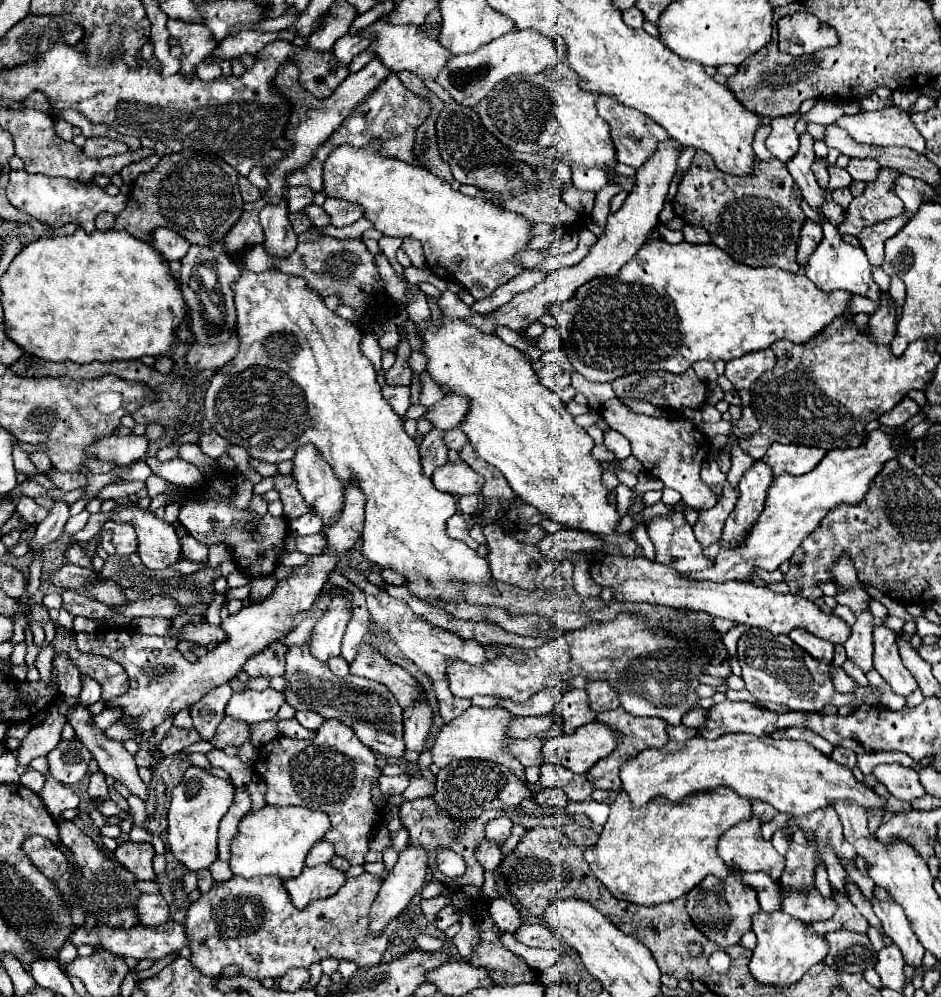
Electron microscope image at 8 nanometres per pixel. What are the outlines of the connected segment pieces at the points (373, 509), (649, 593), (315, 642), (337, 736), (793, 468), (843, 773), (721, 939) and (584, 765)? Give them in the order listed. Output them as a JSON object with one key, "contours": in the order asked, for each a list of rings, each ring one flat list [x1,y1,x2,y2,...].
{"contours":[[[231,257,239,271,241,271,241,277,239,281,235,281,231,287,233,287,233,293,235,293,235,307,237,307,237,337,239,337,239,351,233,359,231,365,225,365,221,367,209,387,207,387,207,393,205,393,205,417,207,421,211,423,211,427,225,439,229,439,233,445,239,445,243,449,249,451,251,457,259,459,259,461,267,461,267,463,281,463,285,459,291,459,295,455,295,451,303,445,313,445,319,455,333,467,337,479,343,483,343,485,357,485,361,489,361,493,365,495,365,513,367,513,367,519,365,519,365,531,361,535,361,547,363,547,363,555,381,565,381,567,389,567,389,569,395,569,397,573,401,573,405,577,405,587,411,591,413,597,417,597,419,601,427,601,427,599,435,599,435,603,427,603,431,607,437,607,437,609,443,609,443,605,459,605,459,603,465,603,465,583,469,585,479,585,479,587,487,587,491,585,493,577,491,577,491,569,489,569,489,561,485,561,485,557,481,557,475,549,467,547,463,541,457,541,457,539,451,539,445,531,445,523,451,515,457,513,457,503,455,503,455,497,449,495,449,493,441,493,433,487,431,479,425,477,421,465,419,465,419,445,413,437,409,437,403,429,403,419,393,411,393,407,383,399,381,395,381,387,377,383,377,377,375,377,375,369,373,369,373,363,363,355,361,351,361,331,347,319,339,317,335,311,327,309,327,305,323,303,323,297,309,289,307,281,303,277,293,277,293,275,287,275,283,273,281,269,267,269,263,273,251,273,245,269,243,265,243,259,239,257]],[[603,557,599,563,591,565,593,579,603,587,613,587,615,597,621,601,647,601,657,605,687,607,691,611,707,611,711,615,731,619,741,625,767,629,775,635,787,635,791,629,801,627,809,633,827,639,831,643,845,643,849,639,851,627,837,615,827,615,821,611,819,603,793,593,773,593,767,587,757,587,741,581,713,583,695,579,691,575,681,575,669,565,649,561,647,557]],[[337,597,333,605,329,605,329,613,321,621,317,621,311,635,311,655,321,663,327,663,331,657,341,653,341,639,345,627,351,619,349,605,345,605,343,597]],[[329,719,311,739,291,739,279,735,271,743,261,747,259,759,253,763,253,769,267,783,265,797,269,805,299,805,299,807,327,813,331,819,331,831,325,835,325,839,337,845,337,855,349,859,353,865,365,863,363,857,369,849,371,831,375,829,375,825,383,823,383,809,379,809,371,797,371,789,377,783,377,779,383,775,383,771,375,765,375,753,361,743,361,739,355,735,355,731,349,725,337,719]],[[773,443,765,453,763,461,771,467,773,477,781,473,789,475,803,475,817,467,817,463,825,457,823,449,805,447,805,445,783,445]],[[729,733,729,735,719,737,717,741,701,741,701,737,693,737,685,743,671,741,663,749,645,749,635,759,629,759,621,765,621,783,623,783,623,791,629,793,633,807,641,807,649,799,659,797,659,795,665,795,669,801,677,803,693,791,709,791,719,785,727,785,741,797,747,797,751,801,755,801,755,799,765,801,779,813,787,813,794,818,809,815,823,807,829,807,837,799,841,799,841,801,853,799,865,811,873,811,873,809,885,811,887,809,885,797,877,795,871,787,857,781,849,767,839,765,829,755,813,749,813,745,809,745,805,741,787,741,787,739,775,741,773,737,753,737,749,733,735,733,735,735]],[[731,873,725,881,719,881,717,877,709,875,691,893,687,893,687,913,693,919,695,927,709,929,707,937,711,937,723,949,737,945,743,933,751,931,751,917,757,911,757,895,753,891,745,891,739,873]],[[587,723,573,735,559,735,543,743,545,763,559,763,575,773,587,773,601,757,617,747,621,733,607,723]]]}

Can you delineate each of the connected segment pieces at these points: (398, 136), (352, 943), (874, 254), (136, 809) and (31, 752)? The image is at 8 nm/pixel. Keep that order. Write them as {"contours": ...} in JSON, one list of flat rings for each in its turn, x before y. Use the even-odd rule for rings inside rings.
{"contours":[[[391,73,385,83,381,83,373,95,369,95,363,103,361,109,353,111,349,115,349,119,317,149,317,155,313,155,313,159,309,161,309,165,305,165,305,169,297,169,291,175,287,175,287,187,295,187,295,185,307,185,311,187,315,193,323,191,323,165,325,159,333,153,335,147,349,143,351,147,365,147,373,141,379,143,379,153,391,159,399,159,405,161,409,165,419,167,417,157,413,155,413,145,415,145,415,131,427,121,427,117,431,115,431,103,415,93,411,93,405,85,401,85,399,77,395,73]],[[365,871,359,877,347,879,339,893,327,897,323,905,297,909,291,905,283,881,275,875,215,881,213,887,201,893,187,909,185,929,191,939,191,963,207,977,219,977,223,967,237,965,243,975,259,981,265,977,281,977,291,967,311,967,327,957,353,961,369,969,377,965,389,949,389,935,407,929,413,921,411,909,407,907,399,917,389,921,379,935,369,937,369,909,379,887,381,877]],[[901,213,897,217,891,217,889,221,881,221,877,225,869,225,863,229,863,233,859,233,859,241,871,261,871,265,881,265,883,261,883,243,885,239,893,237,897,231,901,231,909,221,909,213]],[[129,795,127,799,129,803,129,815,131,815,131,823,135,827,143,827,147,823,147,809,145,809,145,801,139,799,137,795]],[[51,705,47,709,43,723,35,725,27,733,27,737,21,741,21,749,17,751,19,763,29,765,29,761,33,761,35,757,45,757,49,751,53,751,57,747,57,743,61,741,61,731,63,731,65,723,67,723,67,719,59,711,59,707]]]}

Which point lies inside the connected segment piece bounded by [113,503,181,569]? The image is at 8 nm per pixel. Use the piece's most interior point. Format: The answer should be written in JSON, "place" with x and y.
{"place":[159,547]}

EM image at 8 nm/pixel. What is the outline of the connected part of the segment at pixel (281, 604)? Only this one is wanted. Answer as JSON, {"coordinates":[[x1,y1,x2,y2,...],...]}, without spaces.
{"coordinates":[[323,553,309,559,307,565,297,567,295,575,289,581,277,583,275,591,265,601,249,603,237,615,229,615,227,619,223,619,221,627,227,639,211,649,207,655,199,657,195,663,183,657,183,653,177,649,179,641,171,633,165,633,163,637,143,635,133,629,77,633,77,649,89,655,109,657,127,671,129,691,121,697,115,697,113,703,123,707,125,715,135,717,135,727,139,731,149,731,161,725,169,715,195,705,211,689,229,683,251,655,261,653,277,639,285,639,293,631,293,617,313,605,319,591,327,583,327,573,335,569,335,565,337,557]]}

